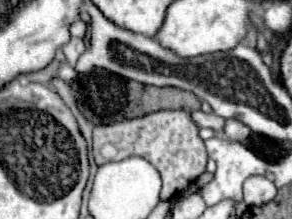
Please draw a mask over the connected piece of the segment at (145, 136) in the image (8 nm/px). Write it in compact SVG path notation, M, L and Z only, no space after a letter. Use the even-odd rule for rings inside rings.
M159 110L115 124L97 124L93 130L93 156L99 166L129 156L141 156L159 170L163 188L175 188L175 196L187 190L205 172L207 164L205 144L187 110Z

